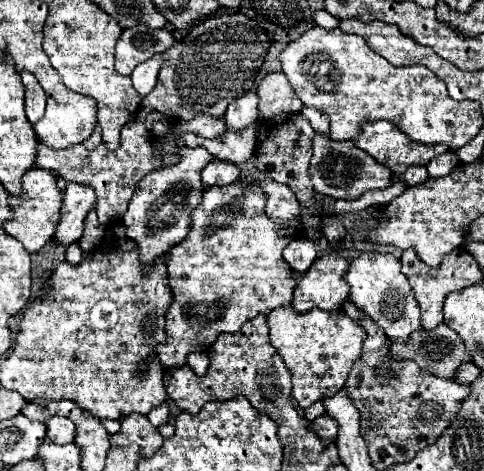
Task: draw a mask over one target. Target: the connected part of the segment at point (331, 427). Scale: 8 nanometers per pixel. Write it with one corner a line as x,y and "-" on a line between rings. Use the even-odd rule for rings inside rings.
322,414
316,420
312,420
308,428
312,432
316,432
320,436
320,440
324,440
324,444
328,444
328,440
336,440
336,434
338,434
338,424
328,414

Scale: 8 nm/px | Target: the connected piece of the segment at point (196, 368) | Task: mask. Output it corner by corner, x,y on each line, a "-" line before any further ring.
196,352
196,354
190,354
186,364
192,368
192,372
196,372
196,376
204,376
208,372
208,364
210,364
210,358
204,354
204,352

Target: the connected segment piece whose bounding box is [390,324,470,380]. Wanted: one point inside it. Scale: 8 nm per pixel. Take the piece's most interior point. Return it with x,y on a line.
440,351

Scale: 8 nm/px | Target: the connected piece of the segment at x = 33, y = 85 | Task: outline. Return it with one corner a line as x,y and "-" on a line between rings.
20,72
20,76
22,76
24,90
26,90
26,118
30,124
36,124
38,118
44,114
46,94
30,72

